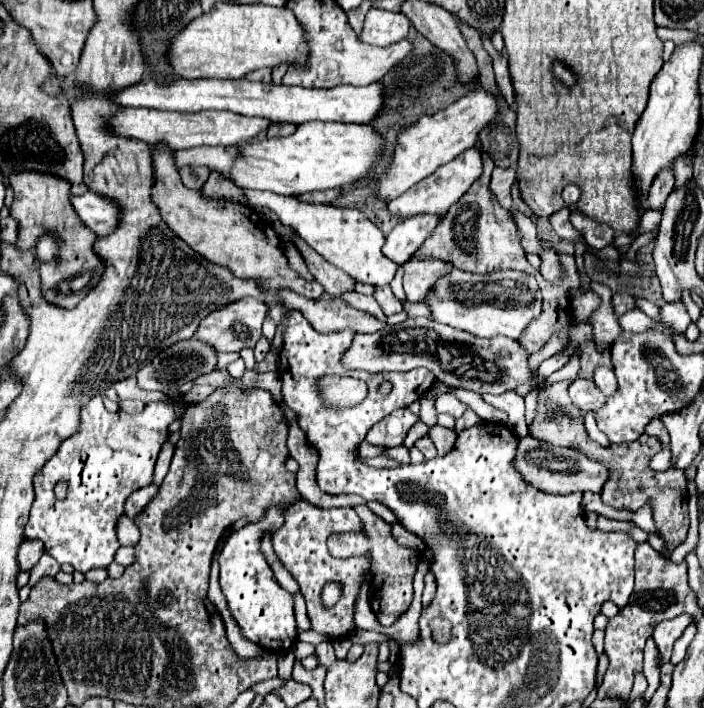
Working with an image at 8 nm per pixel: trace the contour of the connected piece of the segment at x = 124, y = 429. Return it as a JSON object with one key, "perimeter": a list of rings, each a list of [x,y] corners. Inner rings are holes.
{"perimeter":[[[100,394],[92,396],[80,410],[78,430],[72,434],[72,438],[66,438],[60,444],[56,454],[34,476],[36,494],[34,494],[34,504],[30,510],[30,520],[24,526],[24,540],[40,540],[44,544],[44,550],[58,564],[72,564],[74,570],[78,572],[86,574],[92,568],[106,568],[114,560],[116,550],[120,548],[120,542],[116,536],[116,524],[118,524],[118,518],[124,514],[124,502],[134,490],[152,484],[154,464],[164,444],[164,442],[156,442],[156,438],[166,438],[168,424],[174,420],[176,420],[176,414],[174,414],[172,404],[150,402],[144,406],[140,414],[126,414],[122,410],[112,414],[104,408]],[[58,482],[68,484],[68,496],[64,500],[58,500],[54,496],[54,486]]]}

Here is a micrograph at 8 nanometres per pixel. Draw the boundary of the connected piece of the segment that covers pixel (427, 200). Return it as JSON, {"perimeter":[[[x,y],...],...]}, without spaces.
{"perimeter":[[[474,146],[472,150],[466,150],[464,154],[460,154],[460,158],[454,158],[452,162],[448,162],[448,166],[440,166],[440,170],[424,178],[424,182],[418,182],[408,192],[392,200],[388,204],[388,210],[394,218],[400,218],[400,220],[420,216],[420,214],[444,214],[472,186],[472,182],[480,174],[482,174],[482,156],[480,156],[480,150]]]}

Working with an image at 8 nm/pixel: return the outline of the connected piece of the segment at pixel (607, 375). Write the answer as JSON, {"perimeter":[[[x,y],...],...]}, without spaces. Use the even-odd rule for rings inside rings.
{"perimeter":[[[596,366],[592,380],[602,390],[604,396],[616,392],[616,378],[614,378],[614,374],[612,374],[612,370],[608,366]]]}

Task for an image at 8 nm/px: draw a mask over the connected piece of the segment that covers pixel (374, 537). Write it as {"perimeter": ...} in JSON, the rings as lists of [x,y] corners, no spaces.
{"perimeter":[[[366,504],[354,507],[364,530],[362,532],[342,532],[342,534],[330,534],[328,538],[328,550],[336,558],[348,558],[348,556],[368,556],[370,558],[370,570],[374,574],[372,578],[372,594],[370,604],[376,614],[376,620],[382,626],[390,626],[396,622],[396,618],[408,610],[414,590],[412,590],[412,576],[418,566],[418,557],[421,554],[414,549],[398,546],[396,540],[390,534],[390,526],[382,522],[378,516]]]}

